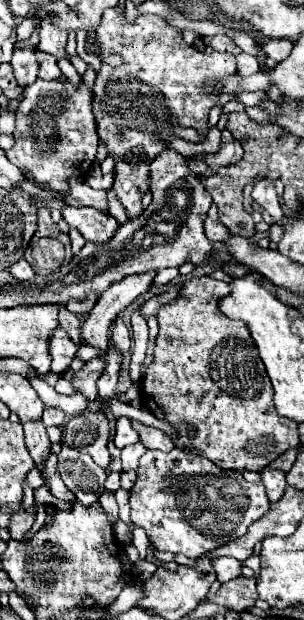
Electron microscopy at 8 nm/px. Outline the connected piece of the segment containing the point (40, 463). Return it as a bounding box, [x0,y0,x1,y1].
[24,423,50,471]

